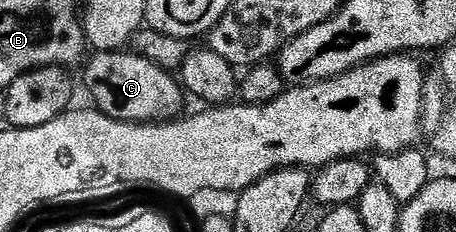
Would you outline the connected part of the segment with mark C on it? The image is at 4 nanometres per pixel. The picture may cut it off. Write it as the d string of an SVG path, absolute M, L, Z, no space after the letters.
M130 50L95 52L86 64L83 80L91 95L90 103L109 118L130 124L150 124L176 119L184 111L185 93L178 79Z

